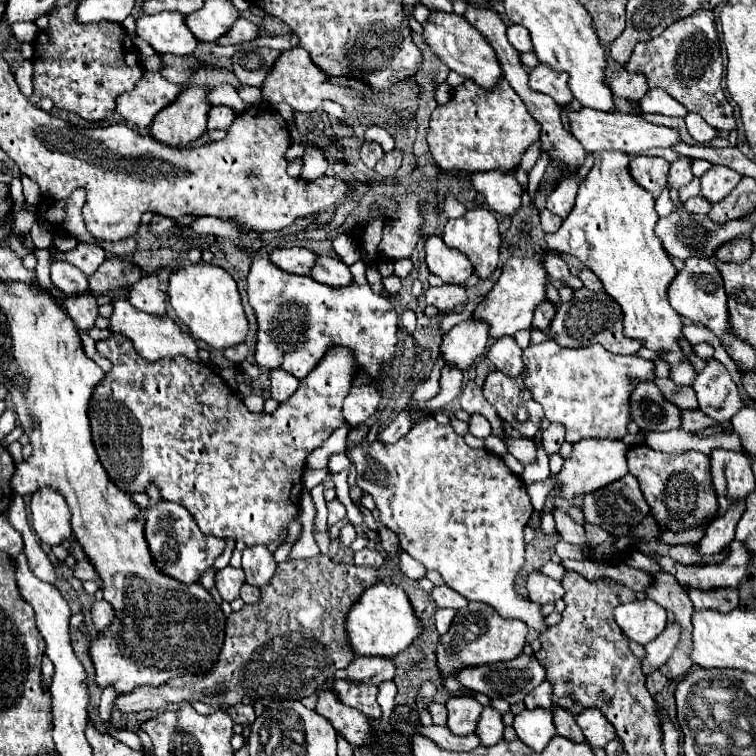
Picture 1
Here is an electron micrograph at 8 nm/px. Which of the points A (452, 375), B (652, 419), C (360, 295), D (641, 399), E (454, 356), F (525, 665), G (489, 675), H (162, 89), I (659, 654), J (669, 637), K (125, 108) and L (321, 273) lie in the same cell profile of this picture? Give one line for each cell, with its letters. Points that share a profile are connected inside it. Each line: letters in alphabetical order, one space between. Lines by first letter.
A
B D
C
E
F G
H K
I J
L

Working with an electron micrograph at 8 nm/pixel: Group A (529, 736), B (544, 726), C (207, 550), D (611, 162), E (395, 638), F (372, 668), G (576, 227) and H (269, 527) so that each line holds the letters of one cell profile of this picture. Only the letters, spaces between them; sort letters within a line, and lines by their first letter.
A B
C
D G
E
F
H

